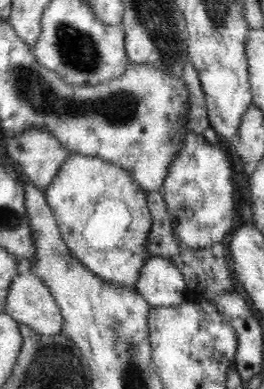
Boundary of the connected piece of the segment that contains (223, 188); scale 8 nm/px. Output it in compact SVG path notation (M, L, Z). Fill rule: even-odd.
M186 132L180 152L170 160L168 174L158 190L172 215L172 231L191 250L204 250L224 242L234 224L234 171L221 144L213 145L203 134Z

